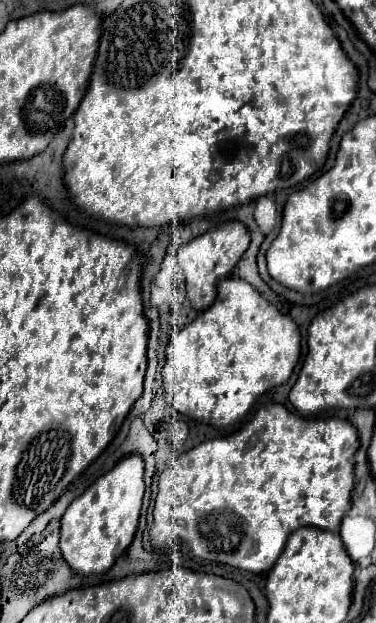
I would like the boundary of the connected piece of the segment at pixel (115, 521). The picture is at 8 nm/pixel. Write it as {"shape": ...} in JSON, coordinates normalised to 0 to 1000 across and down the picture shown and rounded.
{"shape":[[[354,727],[322,737],[290,759],[226,785],[173,820],[162,833],[162,884],[184,910],[210,923],[285,920],[354,868],[380,804],[386,740]]]}

